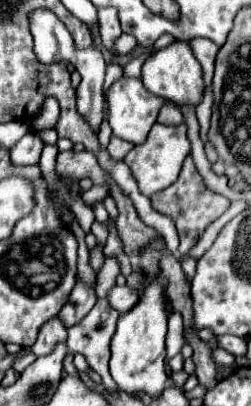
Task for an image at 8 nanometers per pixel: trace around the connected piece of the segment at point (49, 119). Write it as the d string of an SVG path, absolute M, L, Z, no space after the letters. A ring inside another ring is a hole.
M47 97L41 113L33 119L31 125L33 125L33 129L49 129L55 125L57 117L59 117L59 103L55 97Z

